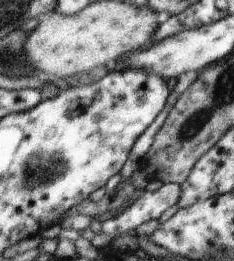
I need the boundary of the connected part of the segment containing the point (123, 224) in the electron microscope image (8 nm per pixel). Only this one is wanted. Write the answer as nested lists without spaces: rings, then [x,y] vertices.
[[[175,182],[164,184],[155,191],[142,191],[141,196],[131,204],[131,208],[127,208],[121,216],[103,221],[101,230],[113,237],[115,234],[133,233],[143,222],[159,219],[167,208],[178,204],[181,191],[181,185]]]

